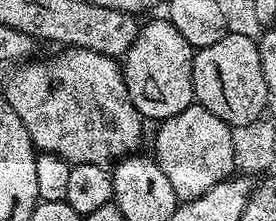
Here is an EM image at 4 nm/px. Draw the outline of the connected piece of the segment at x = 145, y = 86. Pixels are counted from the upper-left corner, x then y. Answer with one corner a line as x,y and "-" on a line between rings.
167,18
152,19
141,26
134,45
122,56
124,84
136,112
145,120
163,121
193,106
192,56
194,48

